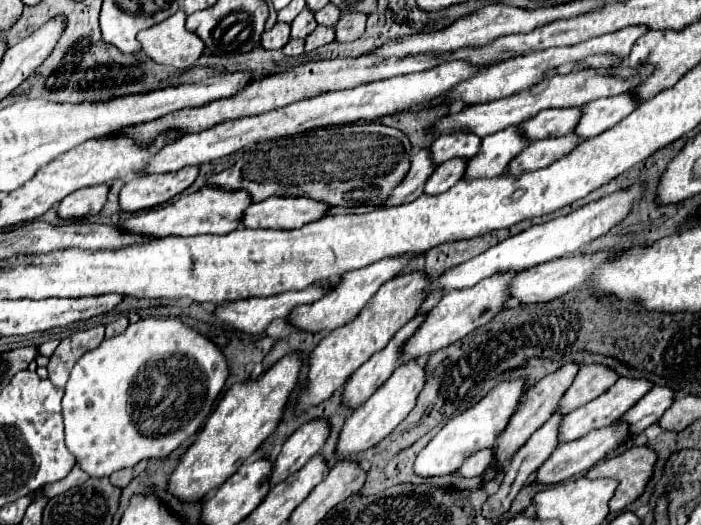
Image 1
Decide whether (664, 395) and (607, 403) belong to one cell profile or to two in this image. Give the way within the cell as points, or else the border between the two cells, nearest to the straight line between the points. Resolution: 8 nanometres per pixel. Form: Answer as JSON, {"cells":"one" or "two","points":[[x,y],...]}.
{"cells":"two","points":[[621,419],[636,402],[640,401],[640,398],[643,398],[655,386]]}

